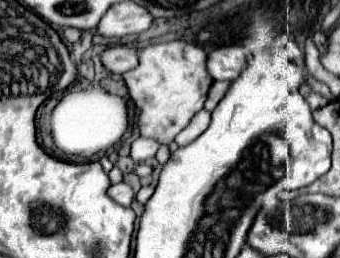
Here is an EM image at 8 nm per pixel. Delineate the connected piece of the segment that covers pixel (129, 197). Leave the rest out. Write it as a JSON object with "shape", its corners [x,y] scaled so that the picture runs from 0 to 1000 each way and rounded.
{"shape":[[[332,713],[315,752],[365,802],[382,802],[397,775],[397,748],[379,713]]]}

